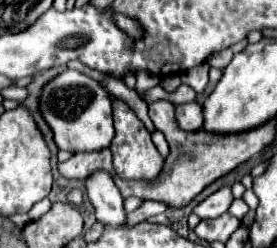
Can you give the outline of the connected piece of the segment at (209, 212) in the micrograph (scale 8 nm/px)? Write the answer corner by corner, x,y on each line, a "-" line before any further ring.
222,187
222,189
218,189
216,193
212,193
210,197
206,197
200,205
196,205
196,207
194,207
194,213
196,213
200,219
220,217
222,213
228,211
230,203
232,203
230,187

